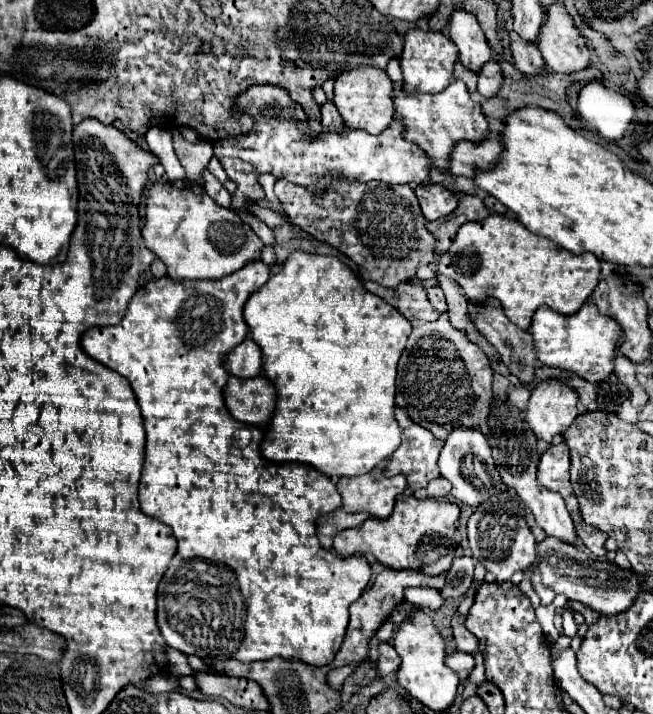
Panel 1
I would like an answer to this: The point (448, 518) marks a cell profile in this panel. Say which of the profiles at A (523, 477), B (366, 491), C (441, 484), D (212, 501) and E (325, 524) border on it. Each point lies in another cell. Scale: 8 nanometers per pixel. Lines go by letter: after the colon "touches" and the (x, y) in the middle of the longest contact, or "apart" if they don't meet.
A: apart
B: touches (391, 511)
C: touches (437, 499)
D: touches (345, 557)
E: touches (347, 528)

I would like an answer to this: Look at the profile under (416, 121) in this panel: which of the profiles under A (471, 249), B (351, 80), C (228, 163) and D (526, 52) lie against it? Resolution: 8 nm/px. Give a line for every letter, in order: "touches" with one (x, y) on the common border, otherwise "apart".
A: apart
B: touches (393, 103)
C: touches (411, 141)
D: apart

